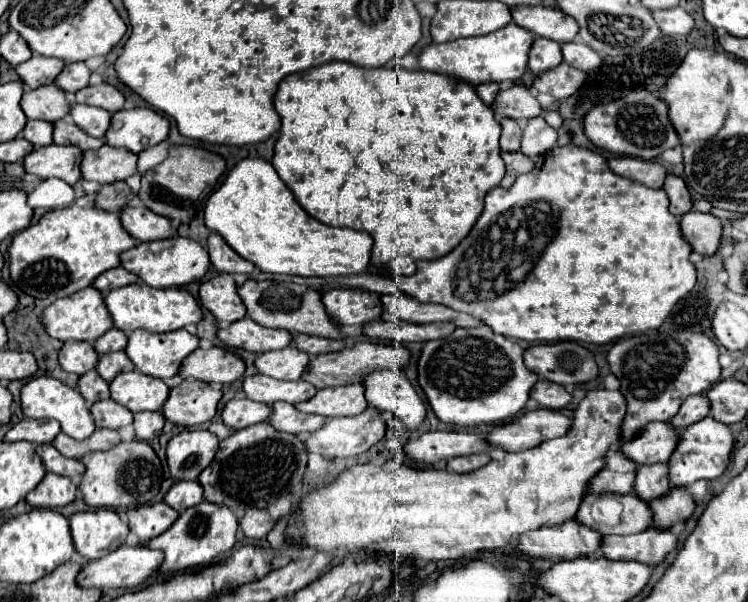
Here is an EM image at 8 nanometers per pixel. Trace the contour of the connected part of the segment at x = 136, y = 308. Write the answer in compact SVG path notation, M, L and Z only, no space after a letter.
M141 281L133 285L125 285L119 289L111 289L105 297L107 309L115 321L115 327L131 333L135 329L145 329L151 333L163 333L163 331L175 331L191 323L203 321L203 309L199 307L197 299L179 287L169 287L169 289L153 289Z

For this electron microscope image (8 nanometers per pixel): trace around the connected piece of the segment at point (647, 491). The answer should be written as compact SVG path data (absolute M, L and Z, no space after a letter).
M667 463L639 467L633 491L643 501L653 501L653 499L669 493L671 485L667 483Z

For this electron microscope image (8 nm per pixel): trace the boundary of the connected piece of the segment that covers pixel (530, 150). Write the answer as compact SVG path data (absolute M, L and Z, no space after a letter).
M533 117L523 127L523 143L521 151L527 157L537 157L549 151L557 143L557 129L549 127L543 117Z

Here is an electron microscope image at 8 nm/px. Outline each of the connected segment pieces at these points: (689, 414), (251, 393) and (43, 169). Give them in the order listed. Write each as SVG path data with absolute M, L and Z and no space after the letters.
M705 395L687 397L687 401L683 401L679 413L671 419L671 425L685 431L689 425L693 425L695 421L701 421L705 415L709 415L709 411L711 411L711 405L707 405Z
M259 373L243 381L243 391L249 399L263 401L267 405L273 405L275 401L287 401L287 403L297 405L301 401L309 401L317 393L317 389L303 379L279 381L267 375L259 375Z
M47 145L39 147L25 157L25 171L35 173L41 179L57 177L75 185L81 179L79 163L83 161L83 151L75 145Z

